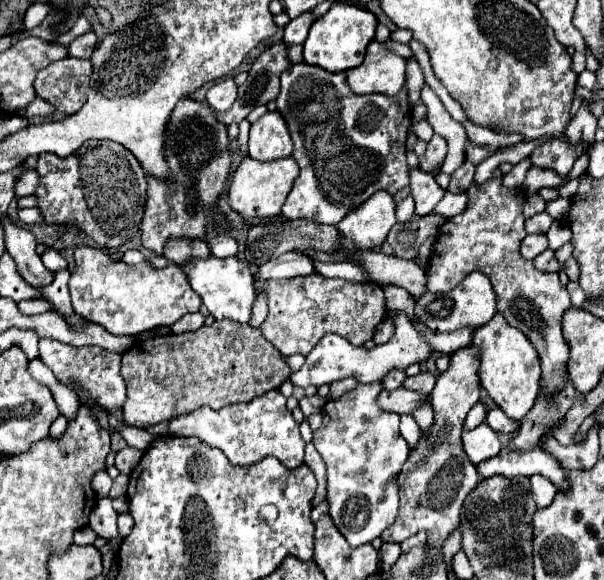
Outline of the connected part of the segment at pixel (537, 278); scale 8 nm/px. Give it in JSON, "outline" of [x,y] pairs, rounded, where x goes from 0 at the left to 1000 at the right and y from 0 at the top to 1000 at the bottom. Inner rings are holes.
{"outline":[[[818,293],[815,307],[801,317],[781,317],[775,324],[778,348],[772,362],[735,383],[722,410],[722,431],[709,455],[709,500],[745,503],[772,474],[791,466],[801,469],[825,510],[825,538],[844,562],[854,562],[884,593],[894,631],[894,679],[917,686],[940,659],[937,621],[944,597],[930,576],[930,541],[944,531],[937,497],[927,490],[924,472],[901,472],[884,466],[877,448],[861,441],[861,417],[871,407],[864,355],[871,334],[864,324],[834,324],[831,297]]]}

